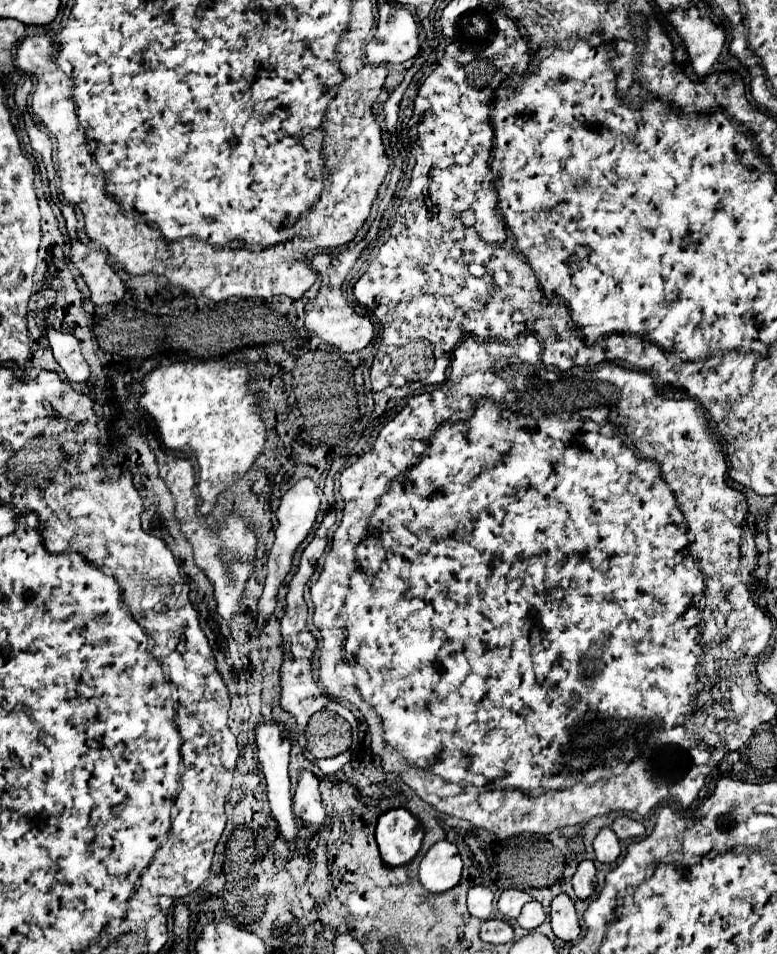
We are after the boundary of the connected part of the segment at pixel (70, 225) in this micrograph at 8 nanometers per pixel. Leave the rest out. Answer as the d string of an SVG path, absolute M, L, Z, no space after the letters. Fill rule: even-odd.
M61 205L61 213L65 215L65 221L67 221L67 233L69 233L69 237L77 237L75 235L75 227L77 227L77 219L75 219L75 213L73 213L73 209L71 207L67 207L67 205Z

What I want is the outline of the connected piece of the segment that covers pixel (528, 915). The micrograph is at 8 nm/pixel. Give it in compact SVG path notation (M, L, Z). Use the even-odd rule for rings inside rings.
M529 901L529 903L523 907L521 915L517 917L517 923L519 923L523 929L533 931L533 929L537 929L537 927L545 921L545 917L547 917L547 913L545 913L543 905L541 905L539 901Z

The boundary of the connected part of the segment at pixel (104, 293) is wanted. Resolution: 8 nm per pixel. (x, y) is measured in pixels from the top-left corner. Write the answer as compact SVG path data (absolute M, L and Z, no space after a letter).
M75 241L71 245L71 261L81 271L81 277L85 279L91 301L95 305L105 303L117 303L125 295L125 285L107 263L107 255L101 249L81 247L81 241Z

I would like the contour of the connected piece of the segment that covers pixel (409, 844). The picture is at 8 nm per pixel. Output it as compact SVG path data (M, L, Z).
M393 809L379 817L377 845L389 867L409 863L423 841L423 825L407 809Z

